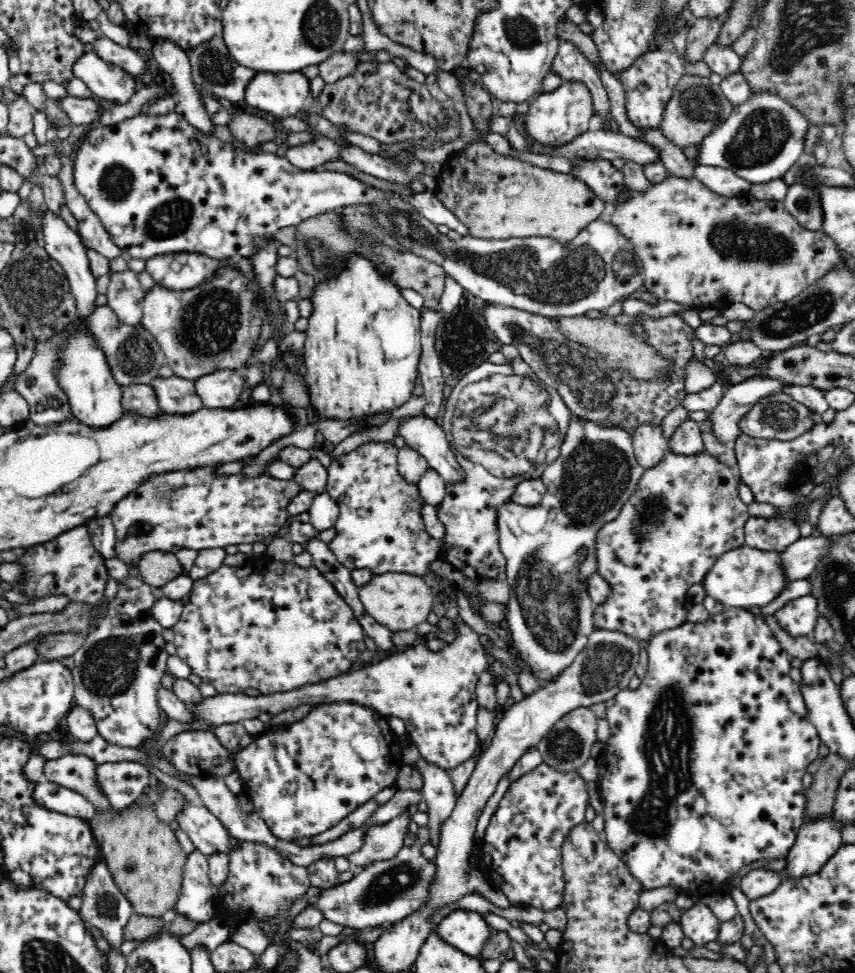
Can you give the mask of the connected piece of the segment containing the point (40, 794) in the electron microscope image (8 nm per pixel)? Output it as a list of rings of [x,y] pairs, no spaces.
[[[48,780],[35,784],[32,798],[38,806],[70,817],[90,820],[95,813],[94,805],[84,795]]]

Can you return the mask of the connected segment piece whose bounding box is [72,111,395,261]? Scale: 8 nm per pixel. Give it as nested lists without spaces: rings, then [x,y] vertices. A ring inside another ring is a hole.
[[[145,111],[134,118],[128,118],[119,124],[110,126],[101,125],[92,129],[82,139],[77,148],[73,150],[74,164],[72,179],[76,189],[84,196],[88,206],[94,211],[105,229],[112,235],[112,240],[123,251],[126,258],[148,259],[156,256],[170,256],[178,252],[198,252],[214,260],[230,260],[232,258],[250,258],[256,254],[256,246],[260,241],[274,239],[274,234],[286,226],[297,226],[300,222],[324,214],[328,210],[338,210],[346,205],[374,204],[389,197],[392,191],[384,192],[376,189],[346,173],[325,171],[321,169],[307,171],[296,168],[286,157],[279,157],[276,153],[265,153],[258,150],[254,153],[241,151],[231,144],[225,143],[215,136],[204,136],[197,128],[194,128],[182,115],[172,112],[166,116],[149,116]]]

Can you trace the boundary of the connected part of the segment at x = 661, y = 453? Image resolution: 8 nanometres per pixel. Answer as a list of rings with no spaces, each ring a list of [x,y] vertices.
[[[642,424],[633,434],[633,450],[640,466],[648,470],[660,464],[660,460],[663,460],[666,452],[669,452],[668,440],[663,437],[663,430],[660,427]]]

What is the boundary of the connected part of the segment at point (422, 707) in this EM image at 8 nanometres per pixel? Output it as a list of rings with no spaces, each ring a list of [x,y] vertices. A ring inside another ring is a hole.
[[[459,614],[453,619],[453,626],[456,638],[438,652],[424,649],[423,641],[419,640],[401,653],[389,656],[375,665],[345,672],[316,684],[269,695],[259,694],[257,697],[245,693],[214,693],[188,707],[195,714],[196,722],[218,727],[257,718],[261,712],[270,712],[275,716],[302,704],[362,704],[384,715],[403,720],[407,734],[418,747],[421,756],[450,772],[483,748],[476,733],[479,707],[476,701],[476,684],[480,674],[489,668],[483,645],[478,641],[479,634]]]

